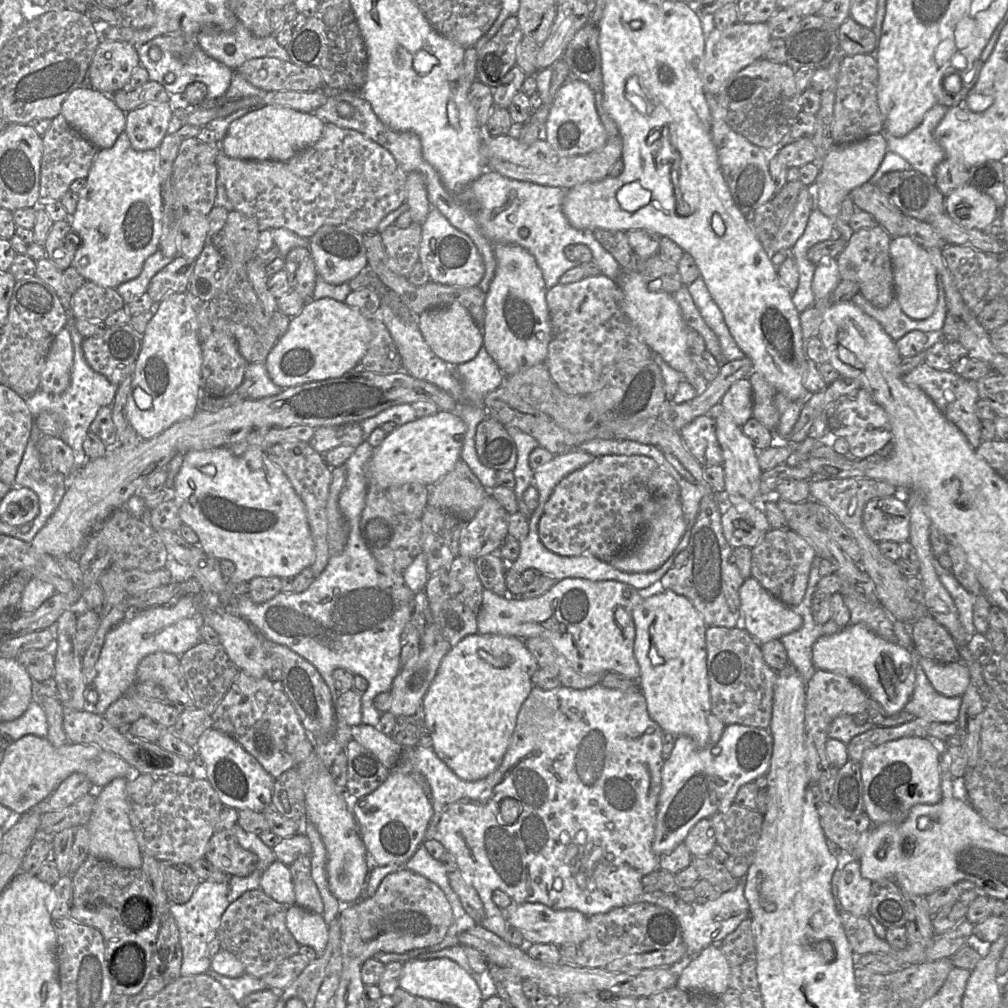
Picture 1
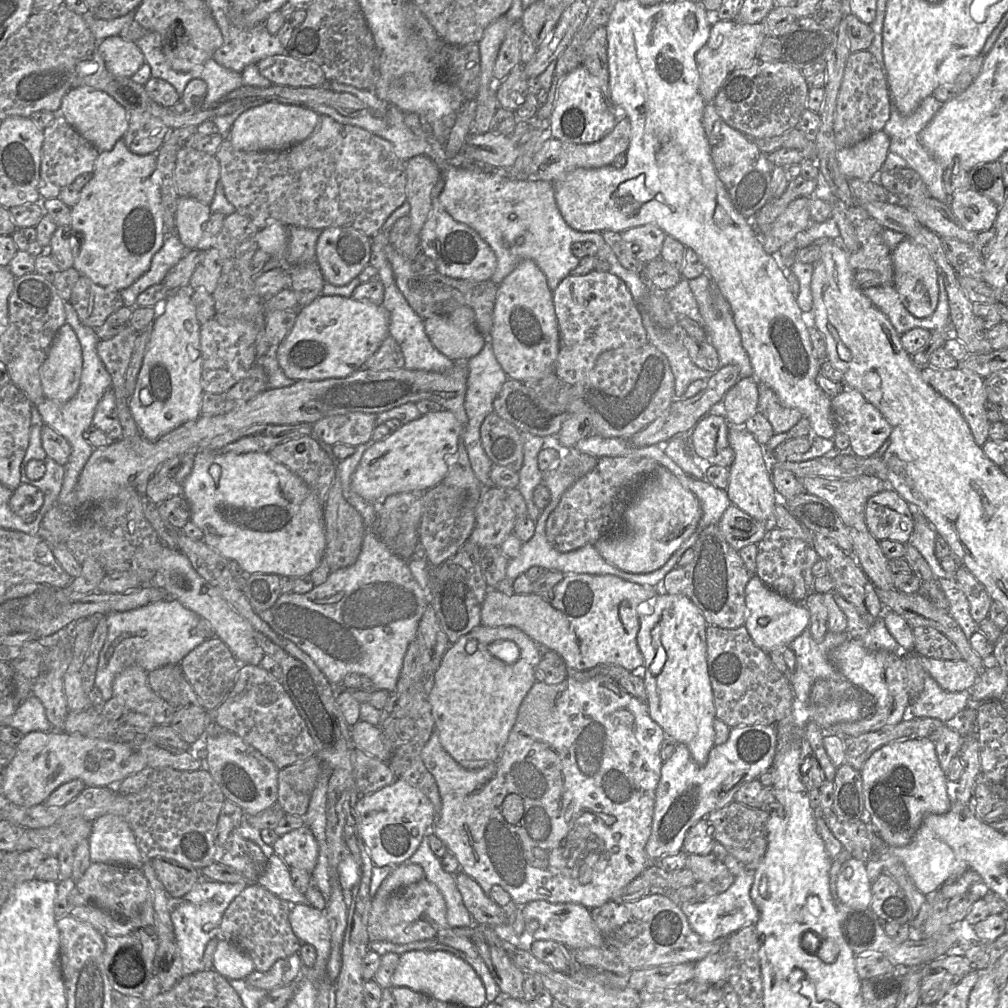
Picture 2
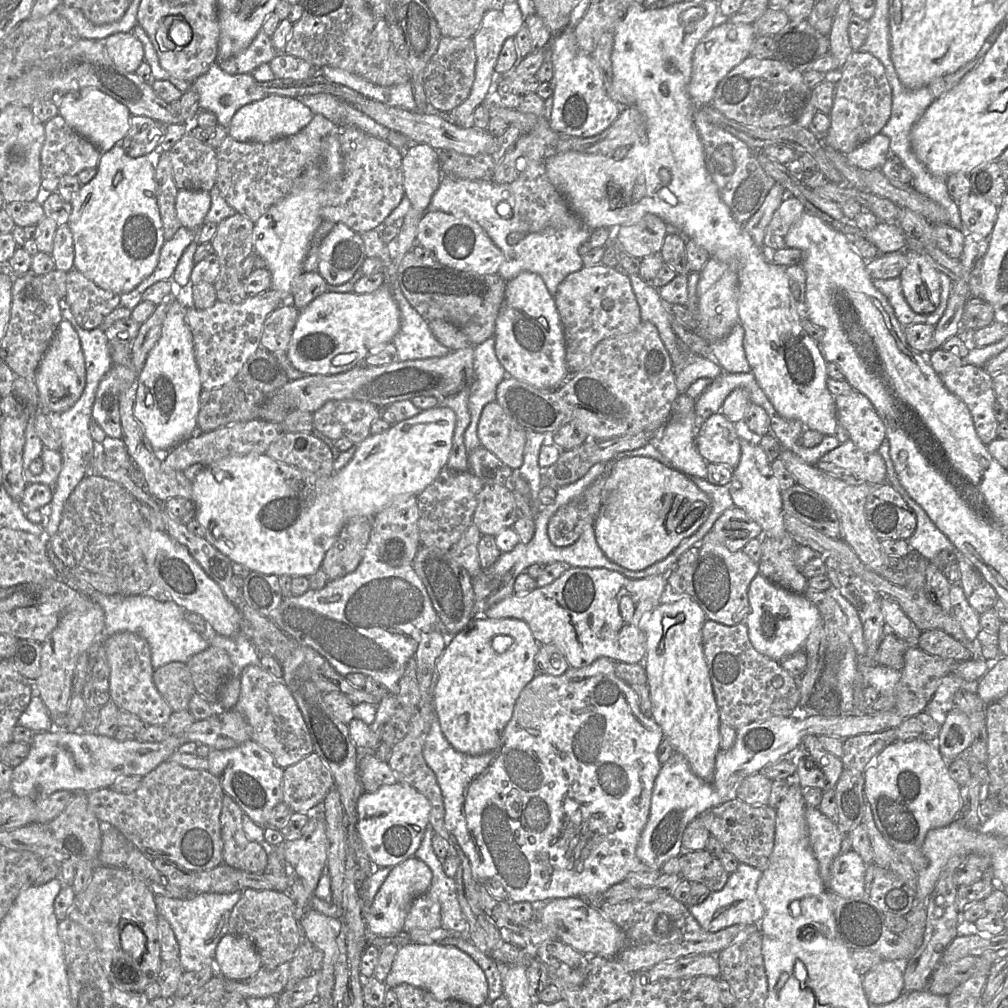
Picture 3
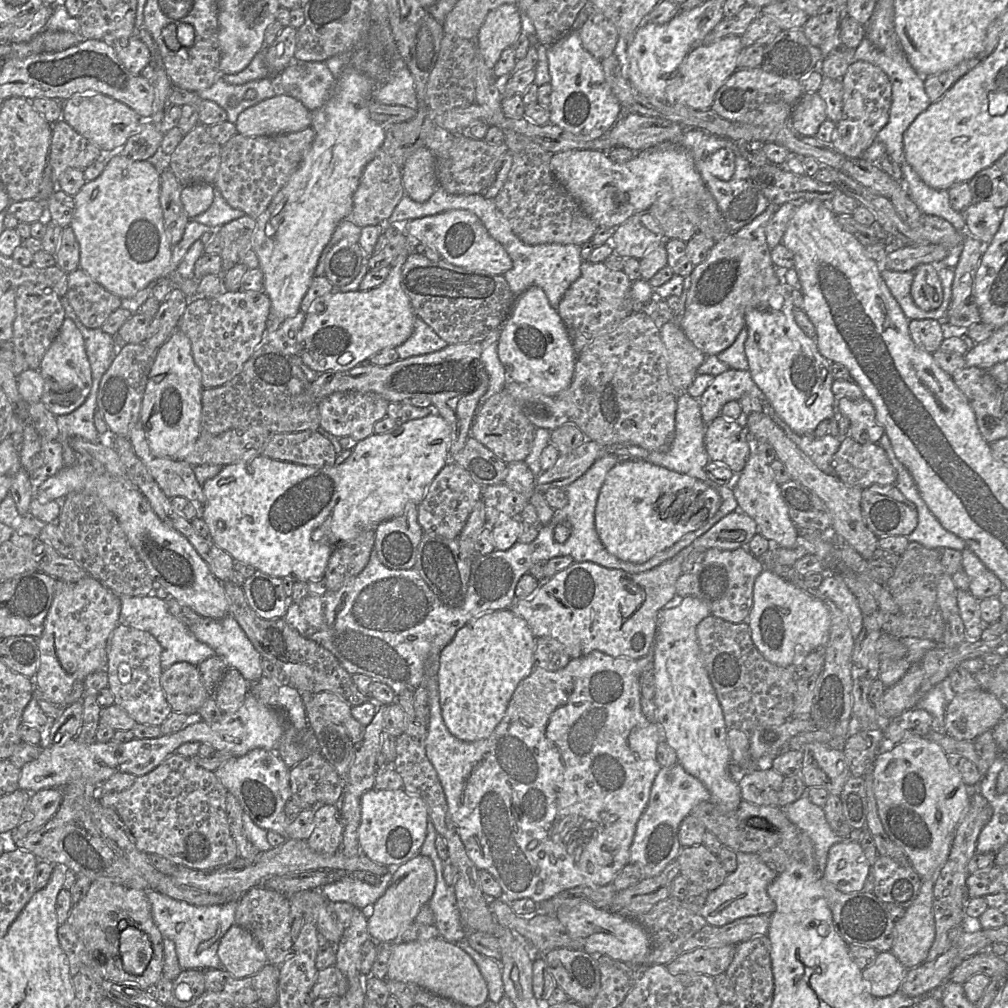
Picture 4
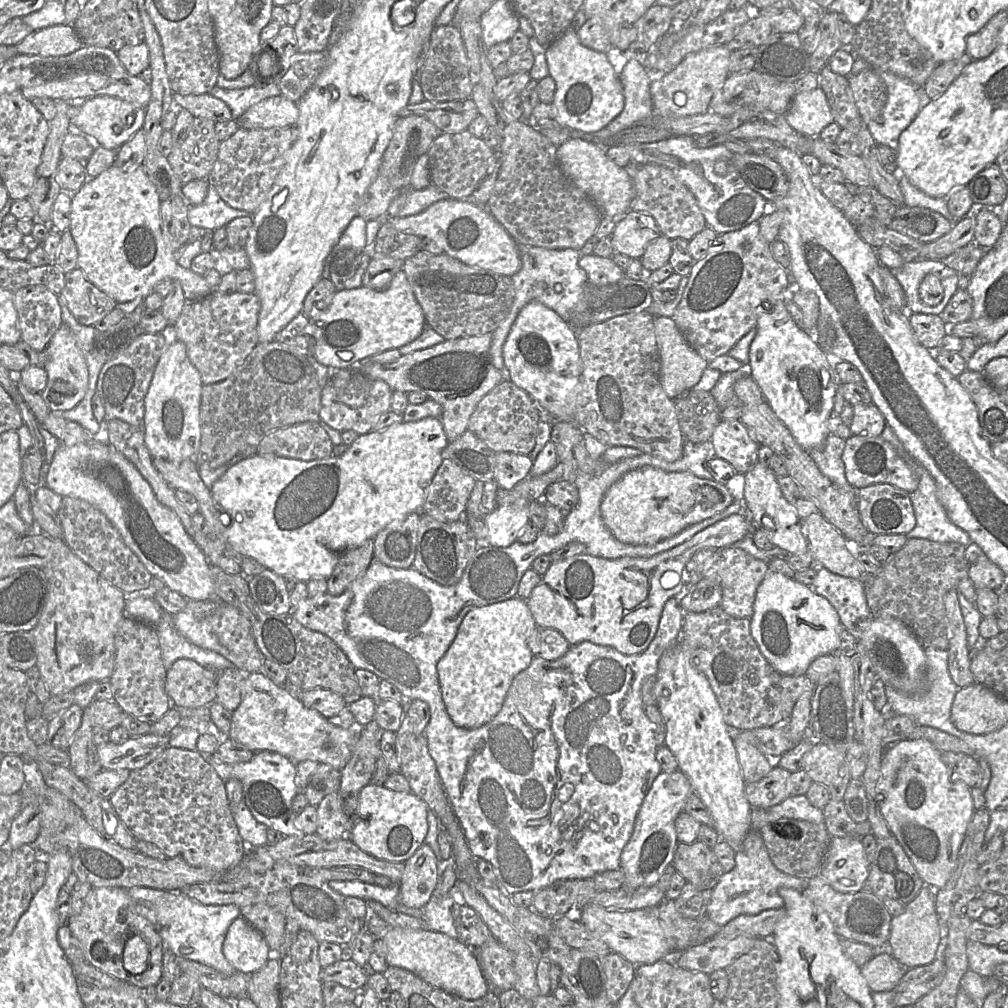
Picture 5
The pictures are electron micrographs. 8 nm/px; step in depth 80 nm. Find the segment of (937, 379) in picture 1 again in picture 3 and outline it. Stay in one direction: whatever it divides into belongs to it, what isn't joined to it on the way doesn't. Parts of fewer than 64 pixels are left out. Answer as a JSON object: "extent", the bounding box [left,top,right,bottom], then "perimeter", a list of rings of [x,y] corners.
{"extent":[940,364,999,445],"perimeter":[[[963,364],[940,374],[940,379],[948,391],[968,407],[975,430],[985,445],[998,438],[999,422],[993,411],[996,403],[993,375],[984,367],[972,364]]]}

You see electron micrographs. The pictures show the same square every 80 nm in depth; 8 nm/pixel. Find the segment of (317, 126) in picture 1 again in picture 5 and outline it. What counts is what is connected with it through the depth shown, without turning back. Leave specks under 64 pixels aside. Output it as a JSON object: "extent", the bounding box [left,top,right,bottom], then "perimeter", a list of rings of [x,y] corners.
{"extent":[236,95,298,129],"perimeter":[[[279,95],[252,105],[236,121],[245,129],[269,129],[295,126],[298,117],[297,102]]]}

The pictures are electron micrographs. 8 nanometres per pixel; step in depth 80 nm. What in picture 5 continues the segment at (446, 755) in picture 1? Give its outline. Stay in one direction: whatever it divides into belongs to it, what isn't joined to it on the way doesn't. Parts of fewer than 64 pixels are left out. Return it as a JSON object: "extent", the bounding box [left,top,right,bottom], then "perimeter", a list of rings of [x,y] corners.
{"extent":[437,596,536,729],"perimeter":[[[518,596],[465,615],[453,642],[437,663],[442,699],[456,726],[476,729],[498,714],[515,677],[532,662],[528,639],[536,627],[526,600]]]}

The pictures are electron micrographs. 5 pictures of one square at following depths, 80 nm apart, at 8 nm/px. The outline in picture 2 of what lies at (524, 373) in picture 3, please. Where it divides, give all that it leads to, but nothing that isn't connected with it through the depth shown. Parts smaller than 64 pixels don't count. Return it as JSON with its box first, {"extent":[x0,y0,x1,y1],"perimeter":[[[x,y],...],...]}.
{"extent":[488,259,559,381],"perimeter":[[[530,259],[519,262],[499,284],[488,340],[508,378],[537,381],[554,372],[559,353],[559,326],[552,293],[545,274]]]}

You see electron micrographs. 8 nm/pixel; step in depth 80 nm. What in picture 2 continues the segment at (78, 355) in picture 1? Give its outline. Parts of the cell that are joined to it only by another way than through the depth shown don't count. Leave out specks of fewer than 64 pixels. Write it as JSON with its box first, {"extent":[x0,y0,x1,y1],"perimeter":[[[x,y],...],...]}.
{"extent":[37,302,112,504],"perimeter":[[[65,302],[65,321],[74,330],[82,350],[82,373],[77,393],[74,397],[64,403],[58,403],[49,399],[44,399],[37,407],[43,424],[50,426],[61,436],[63,436],[71,446],[71,453],[65,467],[64,480],[58,496],[57,504],[67,504],[73,492],[78,478],[93,453],[93,446],[86,439],[86,432],[92,426],[92,420],[96,406],[106,390],[112,387],[111,376],[105,368],[97,353],[99,338],[94,328],[84,326],[69,302]]]}

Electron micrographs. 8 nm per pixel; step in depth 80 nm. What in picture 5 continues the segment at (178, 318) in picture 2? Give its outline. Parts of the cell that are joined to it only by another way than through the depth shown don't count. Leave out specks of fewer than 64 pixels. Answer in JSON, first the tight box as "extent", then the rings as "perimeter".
{"extent":[143,339,202,462],"perimeter":[[[170,339],[160,356],[144,399],[143,431],[145,444],[153,458],[170,462],[192,460],[201,439],[200,404],[202,381],[190,362],[183,342]]]}

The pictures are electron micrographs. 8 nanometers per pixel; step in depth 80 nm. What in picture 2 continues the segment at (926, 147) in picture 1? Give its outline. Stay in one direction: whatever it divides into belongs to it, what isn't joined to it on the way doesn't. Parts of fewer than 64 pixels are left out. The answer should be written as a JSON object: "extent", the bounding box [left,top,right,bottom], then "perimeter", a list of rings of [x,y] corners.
{"extent":[883,95,951,204],"perimeter":[[[931,95],[924,98],[911,114],[903,115],[894,103],[891,103],[890,118],[883,128],[883,131],[890,138],[889,151],[901,156],[907,162],[908,167],[915,170],[921,176],[931,197],[942,203],[949,204],[951,196],[945,192],[943,186],[944,168],[919,140],[921,131],[929,124],[942,106],[943,103]]]}

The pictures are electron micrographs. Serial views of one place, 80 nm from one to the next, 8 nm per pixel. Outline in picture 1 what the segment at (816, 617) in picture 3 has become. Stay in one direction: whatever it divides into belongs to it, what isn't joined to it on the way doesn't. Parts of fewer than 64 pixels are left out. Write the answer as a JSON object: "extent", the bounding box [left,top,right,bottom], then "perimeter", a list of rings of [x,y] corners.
{"extent":[739,577,803,644],"perimeter":[[[754,577],[745,579],[739,589],[741,617],[739,627],[744,628],[759,644],[779,639],[792,633],[803,624],[802,617],[790,606],[770,594]]]}

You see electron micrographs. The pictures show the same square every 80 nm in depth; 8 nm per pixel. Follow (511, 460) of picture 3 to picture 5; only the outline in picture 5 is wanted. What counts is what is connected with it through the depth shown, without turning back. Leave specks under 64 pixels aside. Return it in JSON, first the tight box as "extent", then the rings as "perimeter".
{"extent":[468,379,540,455],"perimeter":[[[503,379],[478,403],[468,429],[494,452],[529,455],[535,447],[540,422],[540,407],[510,379]]]}

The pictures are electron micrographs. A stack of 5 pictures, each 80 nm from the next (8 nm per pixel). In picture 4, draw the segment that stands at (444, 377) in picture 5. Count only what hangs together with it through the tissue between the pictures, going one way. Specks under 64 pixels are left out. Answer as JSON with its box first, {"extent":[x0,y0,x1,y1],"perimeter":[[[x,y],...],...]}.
{"extent":[311,343,489,457],"perimeter":[[[481,343],[448,344],[439,351],[398,359],[386,366],[359,364],[345,371],[321,373],[311,383],[311,390],[318,400],[343,391],[374,392],[388,402],[403,402],[413,397],[427,398],[434,412],[443,417],[451,429],[451,457],[465,446],[481,397],[488,389],[489,376],[481,361],[481,352]]]}

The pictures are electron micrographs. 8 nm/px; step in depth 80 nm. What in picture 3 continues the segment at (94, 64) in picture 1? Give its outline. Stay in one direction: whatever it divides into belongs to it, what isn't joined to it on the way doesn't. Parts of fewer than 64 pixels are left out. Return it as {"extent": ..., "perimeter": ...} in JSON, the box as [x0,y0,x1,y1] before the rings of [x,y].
{"extent":[104,32,145,73],"perimeter":[[[132,32],[111,35],[104,46],[112,62],[127,72],[135,73],[145,61],[143,45]]]}

